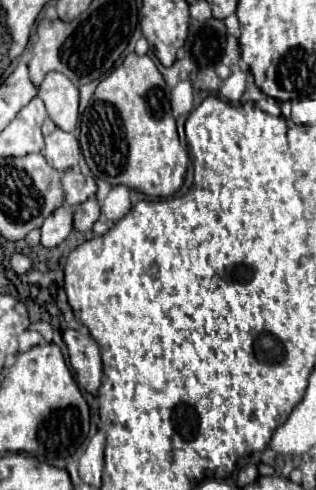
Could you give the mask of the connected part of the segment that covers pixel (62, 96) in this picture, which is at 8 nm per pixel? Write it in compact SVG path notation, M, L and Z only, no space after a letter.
M48 73L38 87L38 97L48 105L48 117L66 131L78 125L78 87L62 73Z

